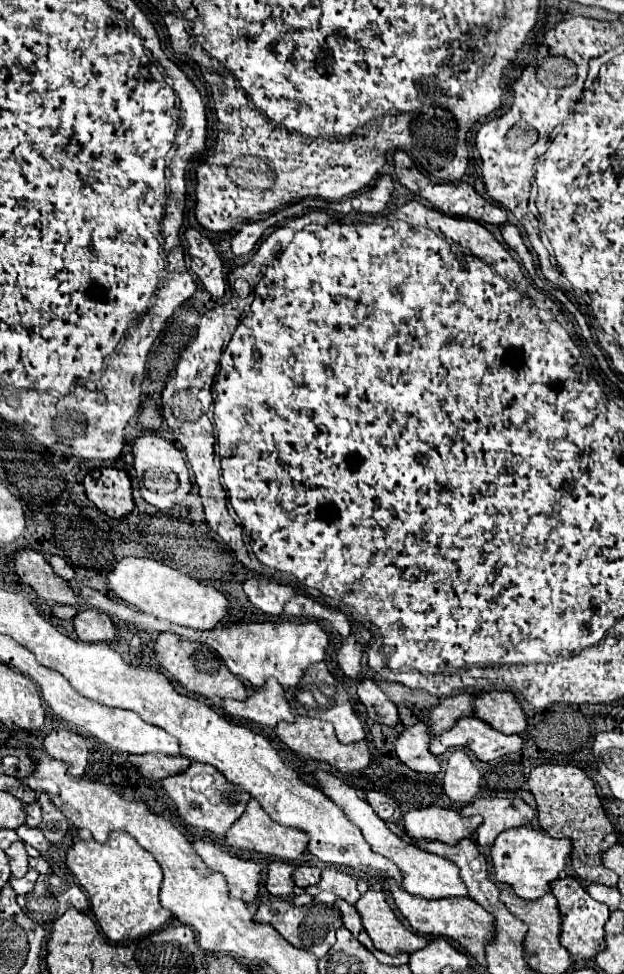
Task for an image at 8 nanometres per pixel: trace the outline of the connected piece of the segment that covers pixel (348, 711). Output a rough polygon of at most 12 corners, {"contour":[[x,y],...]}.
{"contour":[[321,661],[287,691],[297,715],[331,721],[341,743],[365,739],[341,681]]}

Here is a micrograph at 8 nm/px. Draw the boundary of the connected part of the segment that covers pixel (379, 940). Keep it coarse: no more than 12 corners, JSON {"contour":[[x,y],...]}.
{"contour":[[381,887],[355,903],[373,945],[387,955],[429,943],[395,917]]}

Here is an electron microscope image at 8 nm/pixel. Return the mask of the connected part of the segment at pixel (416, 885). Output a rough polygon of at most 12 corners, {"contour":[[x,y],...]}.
{"contour":[[315,769],[315,783],[391,859],[409,893],[467,895],[459,867],[405,843],[353,785]]}

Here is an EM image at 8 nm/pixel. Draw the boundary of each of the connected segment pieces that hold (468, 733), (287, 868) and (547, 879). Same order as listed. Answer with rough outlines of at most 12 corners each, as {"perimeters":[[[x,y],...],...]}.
{"perimeters":[[[463,717],[429,749],[443,755],[469,747],[479,761],[523,749],[523,735],[503,735],[477,717]],[[273,861],[267,869],[267,891],[291,897],[295,867]],[[517,827],[493,847],[495,877],[523,899],[551,891],[571,839]]]}

